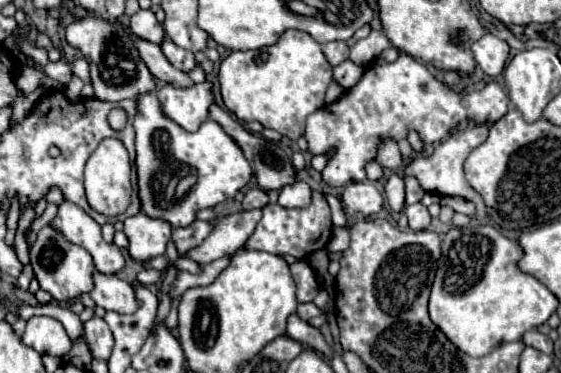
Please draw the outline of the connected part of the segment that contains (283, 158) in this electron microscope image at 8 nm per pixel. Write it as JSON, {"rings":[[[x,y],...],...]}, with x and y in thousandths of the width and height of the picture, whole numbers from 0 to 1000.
{"rings":[[[387,279],[376,284],[373,295],[373,316],[390,327],[398,338],[398,349],[433,397],[433,413],[444,424],[447,445],[451,445],[451,461],[455,461],[455,477],[458,477],[458,493],[476,515],[476,509],[501,509],[508,499],[519,499],[526,493],[529,472],[526,472],[526,450],[519,445],[519,429],[512,424],[512,413],[483,375],[472,375],[472,370],[462,370],[465,359],[447,359],[444,349],[437,349],[419,316],[408,311],[408,300],[394,295]]]}

